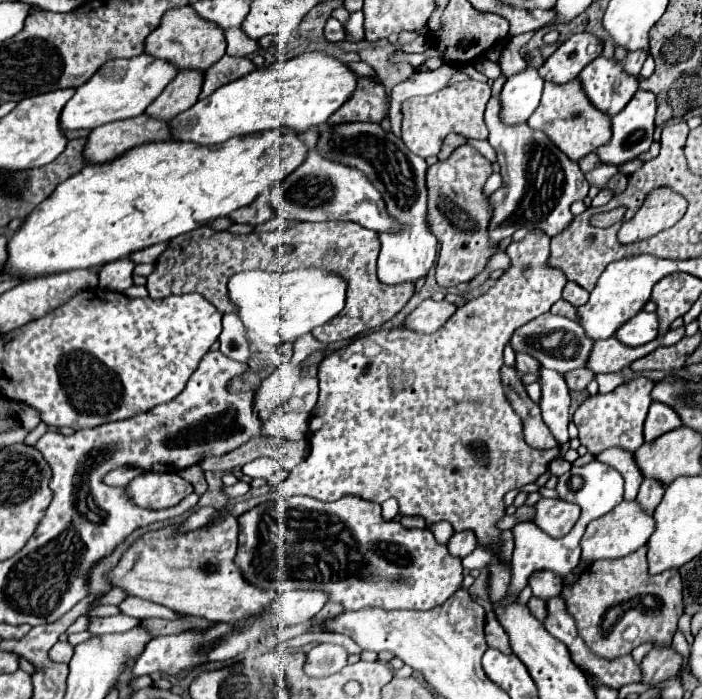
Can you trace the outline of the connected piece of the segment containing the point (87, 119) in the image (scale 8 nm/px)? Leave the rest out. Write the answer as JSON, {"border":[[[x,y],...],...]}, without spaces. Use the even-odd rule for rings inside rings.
{"border":[[[147,53],[133,59],[111,59],[85,85],[77,87],[63,109],[61,125],[63,129],[95,129],[111,121],[137,117],[145,113],[153,99],[175,79],[177,71],[179,69],[173,63],[155,59]]]}

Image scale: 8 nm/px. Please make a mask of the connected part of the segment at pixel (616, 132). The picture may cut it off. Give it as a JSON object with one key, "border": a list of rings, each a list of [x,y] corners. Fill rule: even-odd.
{"border":[[[637,91],[633,95],[633,99],[625,105],[623,111],[619,111],[617,115],[611,117],[611,125],[613,125],[613,137],[609,143],[605,143],[603,147],[597,149],[597,155],[601,157],[603,163],[607,165],[623,165],[631,159],[635,159],[637,155],[645,153],[653,141],[653,119],[655,119],[655,95],[651,91]]]}

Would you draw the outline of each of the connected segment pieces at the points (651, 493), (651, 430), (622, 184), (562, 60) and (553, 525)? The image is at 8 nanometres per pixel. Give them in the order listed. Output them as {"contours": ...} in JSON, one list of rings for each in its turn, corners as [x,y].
{"contours":[[[[643,479],[641,489],[639,489],[639,495],[637,495],[637,501],[641,501],[641,505],[645,505],[643,509],[645,509],[647,513],[653,513],[655,507],[661,503],[663,493],[665,493],[665,487],[663,487],[659,481]]],[[[651,403],[643,431],[645,441],[653,441],[675,427],[681,427],[681,419],[677,417],[677,413],[663,403]]],[[[617,173],[609,180],[606,187],[613,191],[614,194],[617,194],[621,193],[626,189],[627,183],[628,183],[627,175]]],[[[575,33],[567,39],[539,69],[545,81],[567,83],[575,79],[597,55],[601,55],[603,43],[591,33]]],[[[541,499],[535,509],[535,523],[555,539],[565,537],[581,515],[581,509],[577,505],[557,499]]]]}

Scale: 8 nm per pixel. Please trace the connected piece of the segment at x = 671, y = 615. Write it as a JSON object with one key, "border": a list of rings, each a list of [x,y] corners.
{"border":[[[647,547],[613,561],[595,561],[575,585],[563,587],[567,611],[577,621],[577,631],[587,647],[603,657],[615,659],[631,653],[637,645],[653,641],[657,647],[671,645],[681,609],[681,575],[669,569],[657,577],[647,571]]]}

